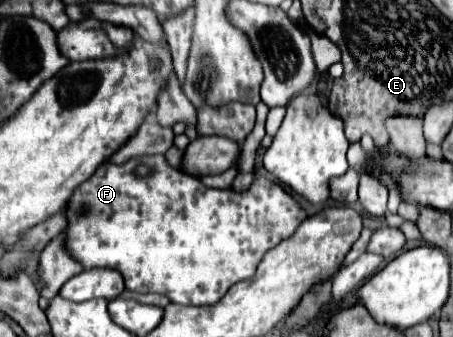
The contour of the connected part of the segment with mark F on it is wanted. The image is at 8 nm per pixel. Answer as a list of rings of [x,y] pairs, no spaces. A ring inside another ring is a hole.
[[[141,155],[141,157],[131,157],[129,161],[121,163],[121,165],[115,165],[111,159],[103,161],[97,171],[93,173],[93,177],[89,177],[85,183],[81,183],[71,199],[67,201],[67,207],[65,207],[65,217],[67,217],[67,227],[65,227],[65,247],[67,247],[67,253],[71,253],[71,257],[75,261],[79,261],[83,265],[83,269],[97,269],[97,267],[109,267],[109,269],[115,269],[123,275],[125,279],[125,287],[133,293],[159,293],[159,295],[165,295],[169,297],[171,303],[179,303],[179,305],[197,305],[197,307],[203,307],[203,305],[215,305],[231,285],[239,283],[239,281],[245,281],[249,277],[255,275],[255,267],[259,265],[261,257],[265,251],[269,251],[271,247],[275,247],[277,243],[281,243],[283,239],[291,237],[295,233],[295,229],[301,225],[301,221],[307,217],[307,213],[297,205],[297,201],[285,193],[285,189],[267,179],[267,177],[257,177],[251,185],[249,191],[245,193],[235,193],[231,189],[211,189],[211,187],[205,187],[197,177],[191,177],[191,175],[185,175],[181,173],[179,169],[173,169],[167,161],[165,161],[165,155]],[[137,165],[149,165],[153,167],[153,173],[145,179],[141,177],[135,177],[133,169]]]

